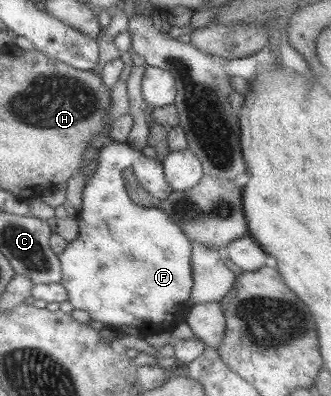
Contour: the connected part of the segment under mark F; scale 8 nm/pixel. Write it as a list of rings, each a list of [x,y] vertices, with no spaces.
[[[110,141],[104,145],[100,149],[98,169],[87,180],[84,207],[77,218],[80,224],[79,238],[72,240],[69,249],[60,255],[65,274],[62,283],[68,288],[70,302],[75,309],[88,312],[93,320],[103,322],[109,328],[119,331],[122,325],[130,325],[141,333],[172,332],[185,316],[196,287],[194,242],[168,211],[154,206],[144,207],[132,199],[126,183],[128,169],[133,169],[139,183],[160,200],[168,199],[175,192],[168,181],[165,162],[162,160],[152,159],[126,142]]]

